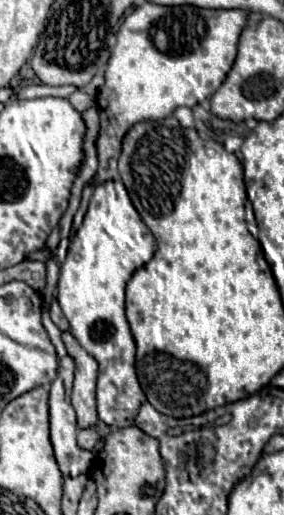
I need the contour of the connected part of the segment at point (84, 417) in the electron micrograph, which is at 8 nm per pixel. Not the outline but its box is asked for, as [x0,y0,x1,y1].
[63,332,97,428]

